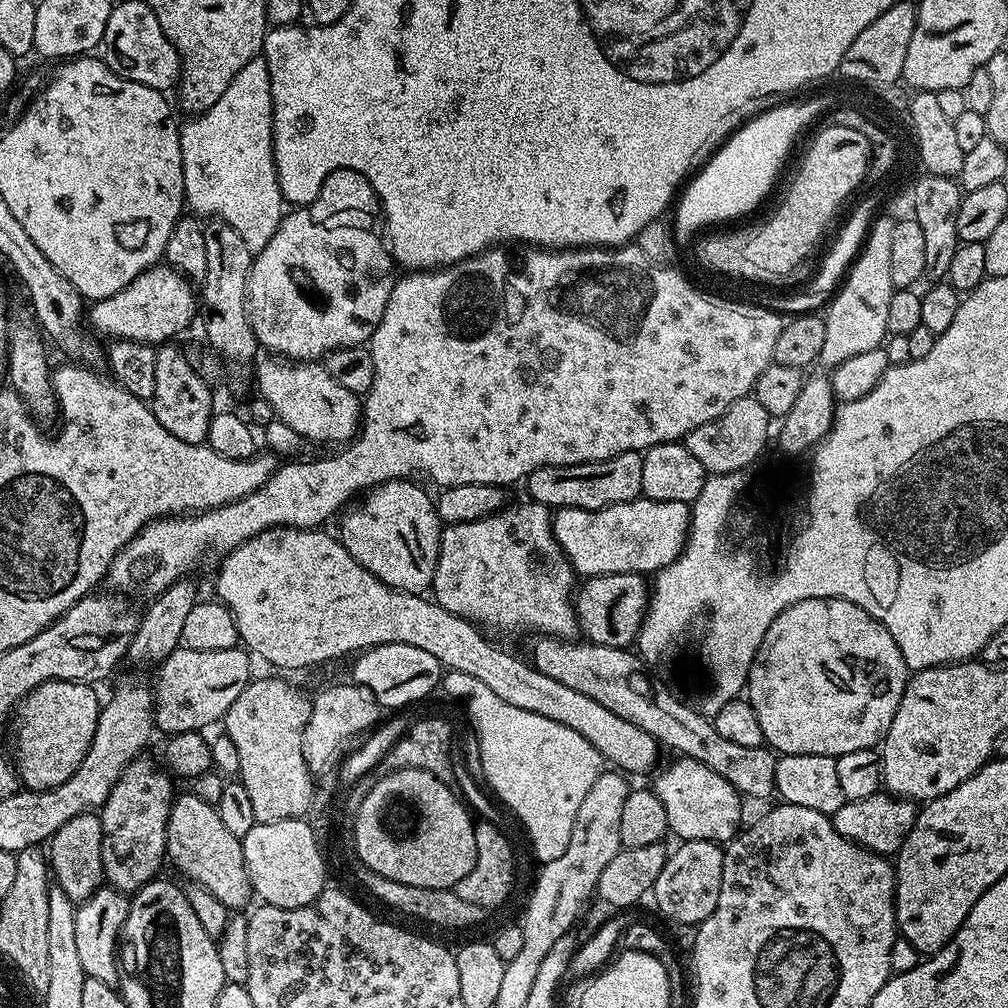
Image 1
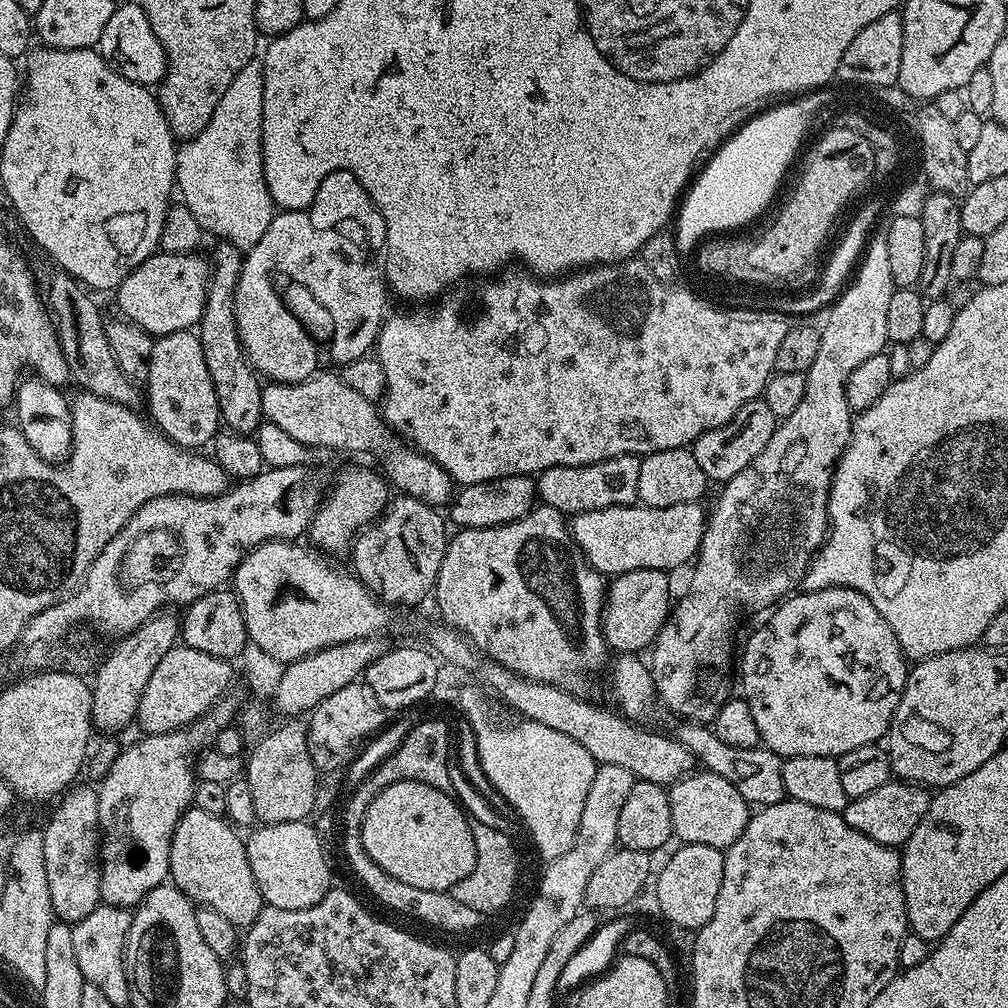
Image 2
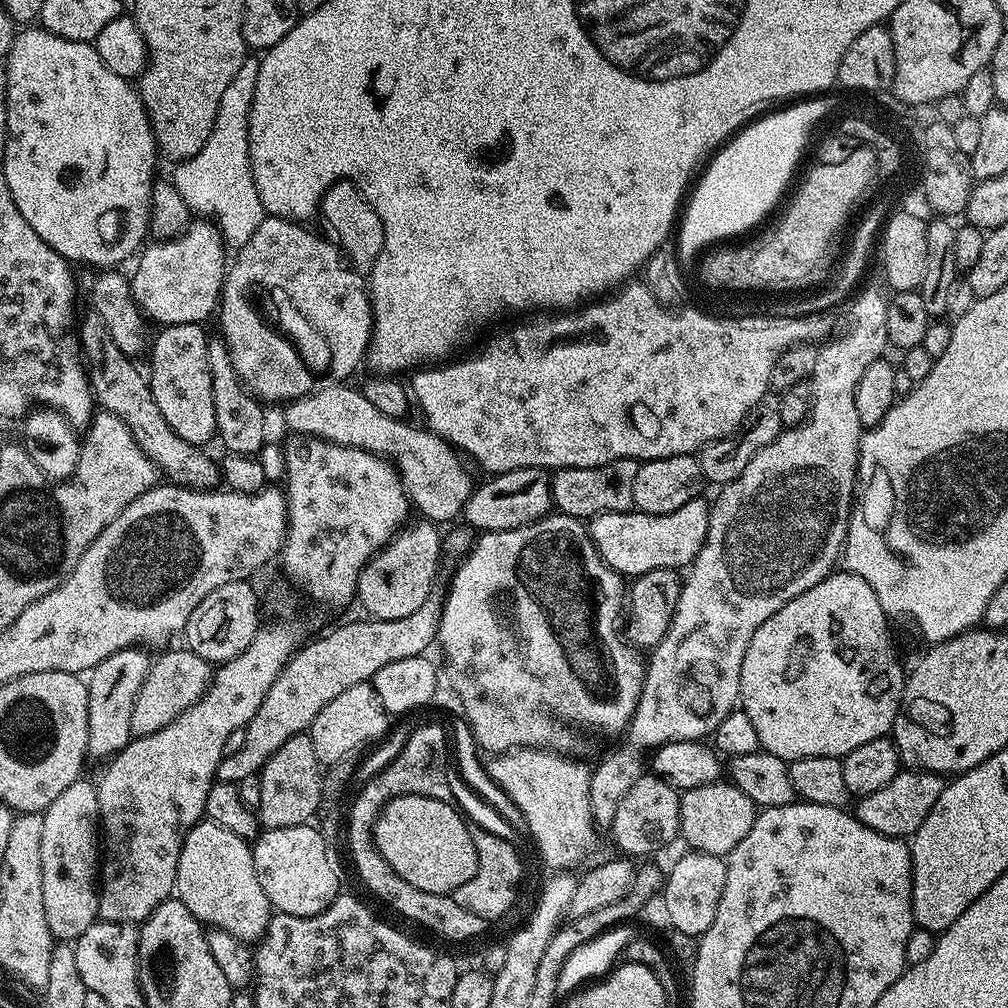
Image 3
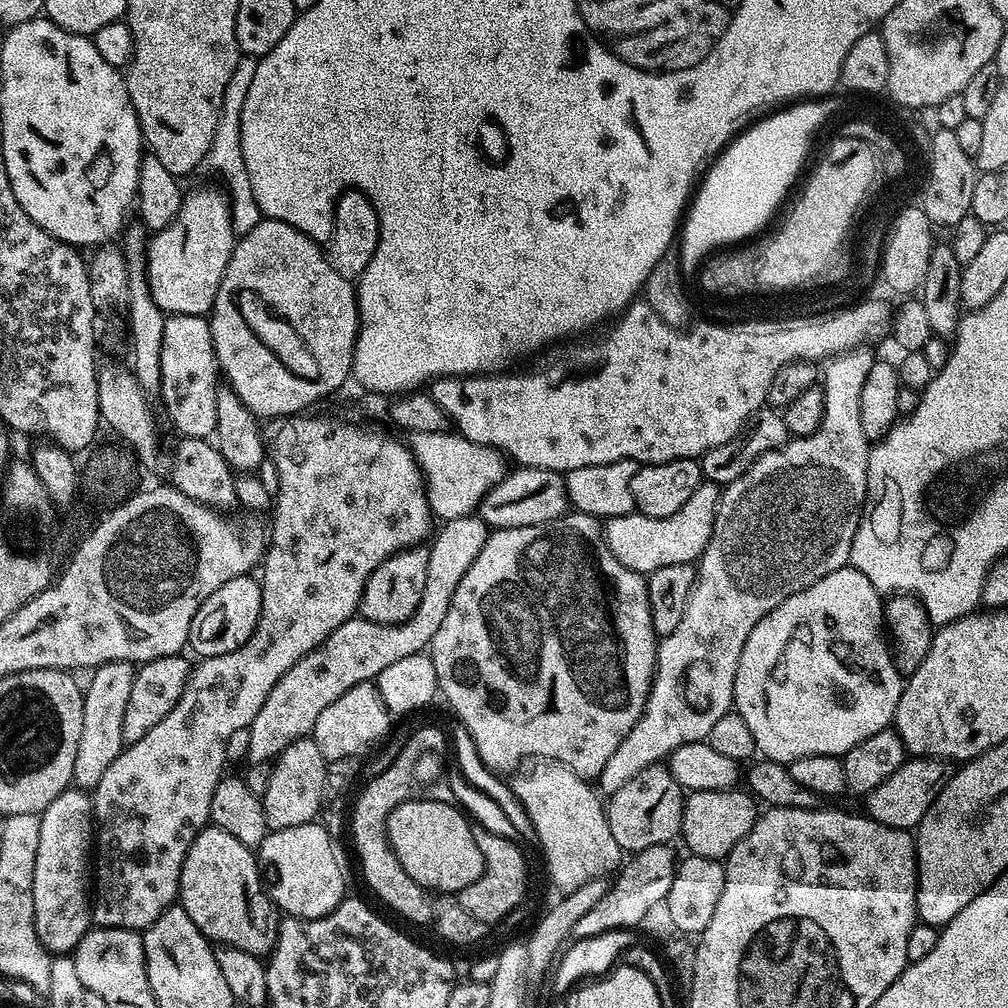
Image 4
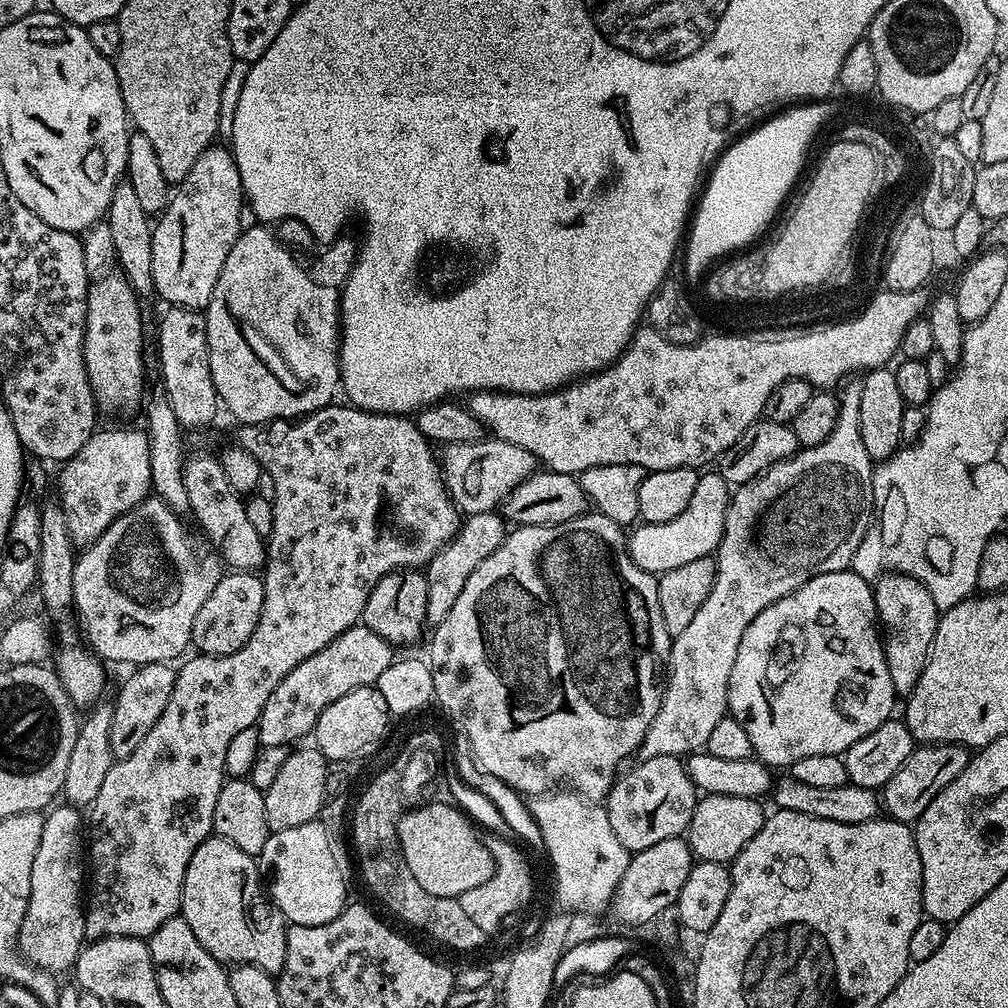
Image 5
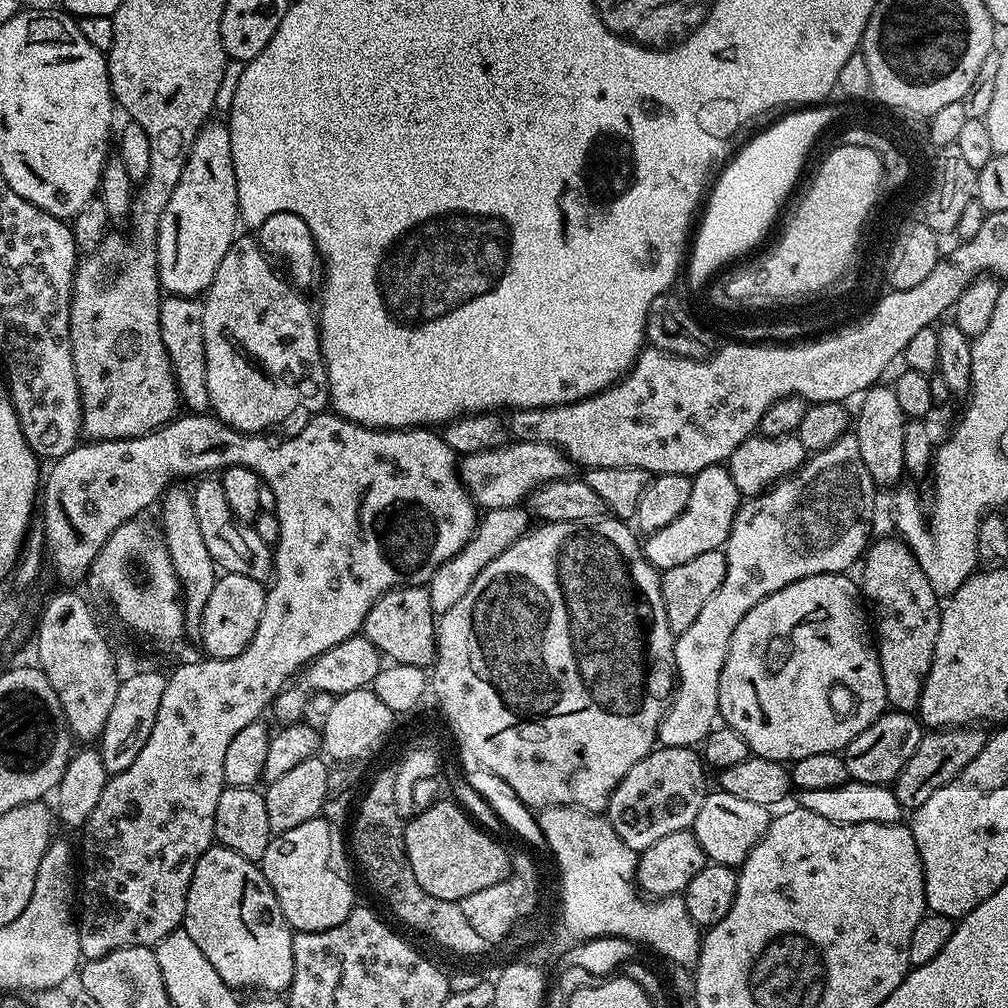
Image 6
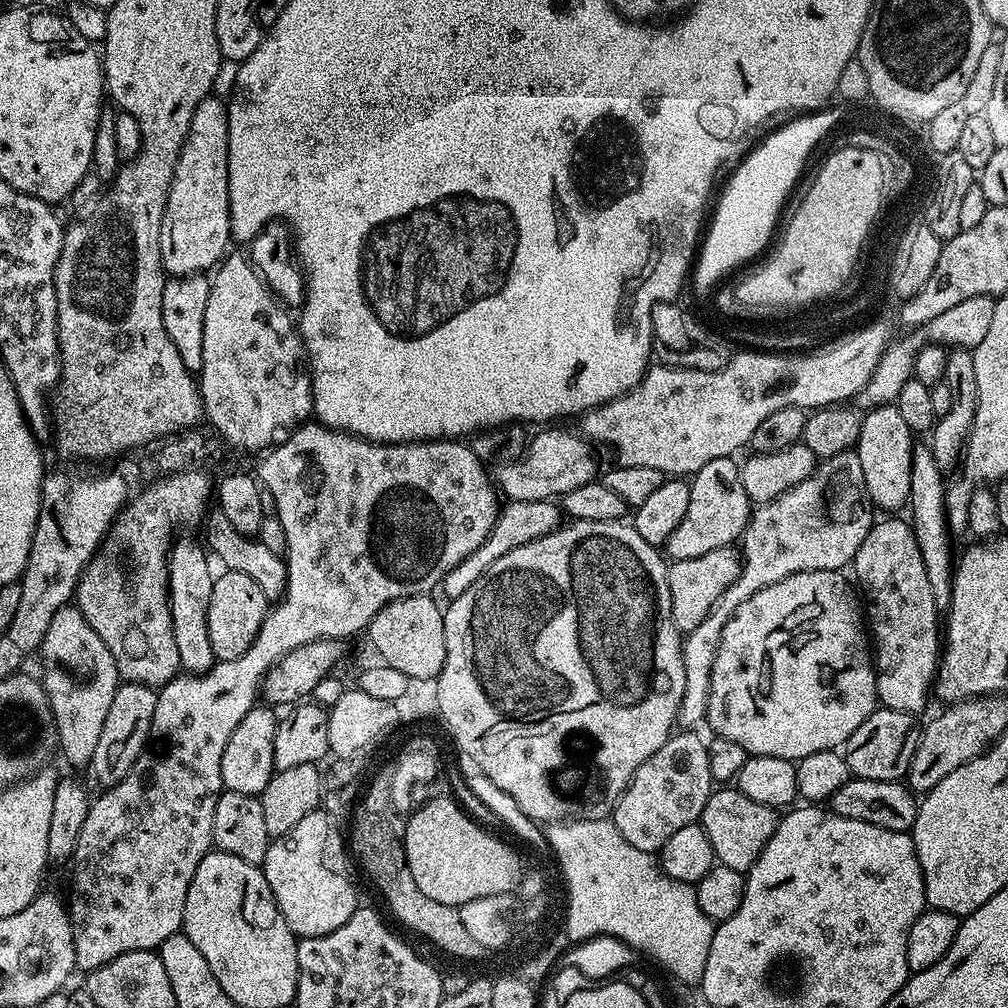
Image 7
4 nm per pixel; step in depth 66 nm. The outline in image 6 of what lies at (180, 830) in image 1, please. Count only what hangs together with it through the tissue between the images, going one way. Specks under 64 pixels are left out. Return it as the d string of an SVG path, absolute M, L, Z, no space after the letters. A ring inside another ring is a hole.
M219 846L207 848L202 854L202 858L198 858L198 862L194 866L194 878L190 882L188 893L186 894L186 910L184 911L182 927L186 934L190 934L191 940L198 946L198 950L202 950L202 954L206 954L207 960L210 961L210 966L214 966L214 970L218 970L218 978L222 978L222 982L226 982L233 990L254 988L250 990L263 990L268 994L287 993L294 978L294 946L292 945L294 930L286 922L286 918L280 909L278 898L274 894L270 882L264 877L264 869L259 863L242 858L242 854L234 854L234 850L229 848L221 848Z

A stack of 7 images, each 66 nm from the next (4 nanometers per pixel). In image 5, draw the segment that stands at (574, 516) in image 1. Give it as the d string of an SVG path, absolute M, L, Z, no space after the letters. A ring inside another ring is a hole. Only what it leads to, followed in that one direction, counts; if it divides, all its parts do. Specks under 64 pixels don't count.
M708 471L698 478L694 498L690 498L690 506L686 506L678 518L670 518L670 522L661 524L641 523L631 529L626 540L628 553L635 564L642 566L642 570L653 574L678 570L678 566L686 566L686 562L694 562L694 558L715 553L720 539L724 537L730 485L720 477L719 471Z

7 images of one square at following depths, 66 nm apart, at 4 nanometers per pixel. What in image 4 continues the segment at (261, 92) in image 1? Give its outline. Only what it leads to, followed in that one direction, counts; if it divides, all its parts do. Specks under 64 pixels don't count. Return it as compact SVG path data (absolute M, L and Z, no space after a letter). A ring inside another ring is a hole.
M241 55L238 66L234 66L234 74L230 77L230 82L226 85L226 94L222 98L218 130L214 134L214 142L210 150L204 156L203 163L203 167L209 168L226 189L226 195L232 205L232 226L240 234L254 230L254 226L258 226L262 218L258 202L254 202L254 190L250 190L250 178L246 174L246 162L242 158L242 138L240 137L240 111L242 102L246 102L246 93L250 91L256 61L257 57Z

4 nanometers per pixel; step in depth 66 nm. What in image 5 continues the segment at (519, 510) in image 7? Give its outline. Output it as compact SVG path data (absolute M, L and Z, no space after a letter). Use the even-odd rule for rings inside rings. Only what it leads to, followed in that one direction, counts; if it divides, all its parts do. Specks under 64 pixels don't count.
M493 510L463 517L461 526L453 536L452 541L449 544L444 544L442 550L438 550L438 554L434 554L434 558L426 566L426 575L428 577L427 623L429 625L440 624L442 618L446 618L446 614L450 614L454 602L458 602L458 594L462 594L462 586L466 586L466 578L470 578L470 574L474 574L474 570L478 570L478 566L482 562L486 562L486 558L490 558L490 554L494 554L494 550L498 550L498 546L502 546L505 535L506 521L499 511Z

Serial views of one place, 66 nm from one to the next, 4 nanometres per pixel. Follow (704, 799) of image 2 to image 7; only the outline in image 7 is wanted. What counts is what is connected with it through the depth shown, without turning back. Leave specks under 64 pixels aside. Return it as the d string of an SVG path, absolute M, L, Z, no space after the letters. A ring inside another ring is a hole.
M724 786L713 791L706 802L698 823L706 830L710 838L710 846L714 846L714 854L719 863L730 866L730 870L738 870L747 874L754 866L758 854L770 842L778 823L777 809L762 806L762 802L754 802L746 798L746 794L736 791L735 787Z

